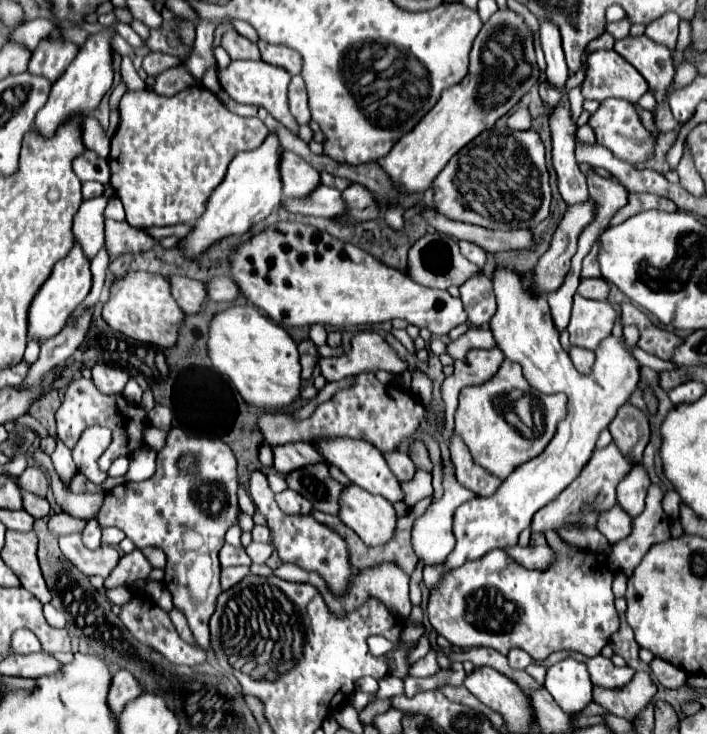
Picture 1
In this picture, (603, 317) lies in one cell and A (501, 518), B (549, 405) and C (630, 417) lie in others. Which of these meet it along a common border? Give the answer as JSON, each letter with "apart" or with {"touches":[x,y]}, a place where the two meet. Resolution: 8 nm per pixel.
{"A":{"touches":[601,341]},"B":"apart","C":"apart"}

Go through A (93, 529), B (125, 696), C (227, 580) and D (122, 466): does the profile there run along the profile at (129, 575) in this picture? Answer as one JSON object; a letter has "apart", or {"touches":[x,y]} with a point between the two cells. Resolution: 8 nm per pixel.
{"A":"apart","B":"apart","C":"apart","D":"apart"}

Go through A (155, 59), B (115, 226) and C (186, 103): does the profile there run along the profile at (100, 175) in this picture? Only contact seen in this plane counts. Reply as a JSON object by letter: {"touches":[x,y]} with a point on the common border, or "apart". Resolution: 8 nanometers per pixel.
{"A":"apart","B":"apart","C":{"touches":[109,170]}}

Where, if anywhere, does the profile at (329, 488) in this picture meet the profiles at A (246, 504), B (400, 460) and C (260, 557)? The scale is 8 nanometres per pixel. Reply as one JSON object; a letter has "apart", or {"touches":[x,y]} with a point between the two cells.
{"A":"apart","B":"apart","C":"apart"}

